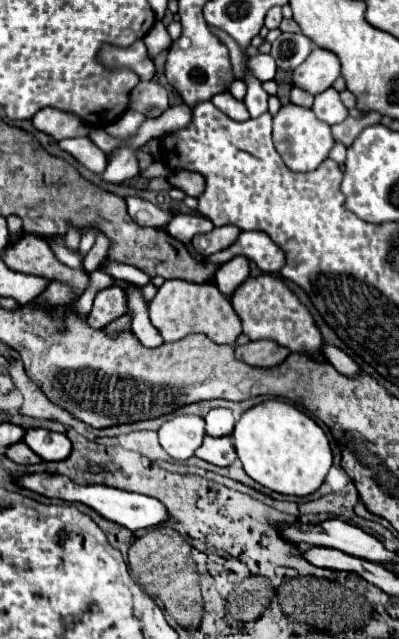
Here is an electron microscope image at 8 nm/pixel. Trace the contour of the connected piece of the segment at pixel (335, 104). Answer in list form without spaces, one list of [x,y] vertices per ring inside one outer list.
[[[329,87],[327,91],[323,91],[321,95],[315,97],[313,113],[317,115],[317,119],[321,119],[329,125],[341,123],[347,117],[347,109],[343,107],[343,103],[339,99],[339,93],[333,87]]]

